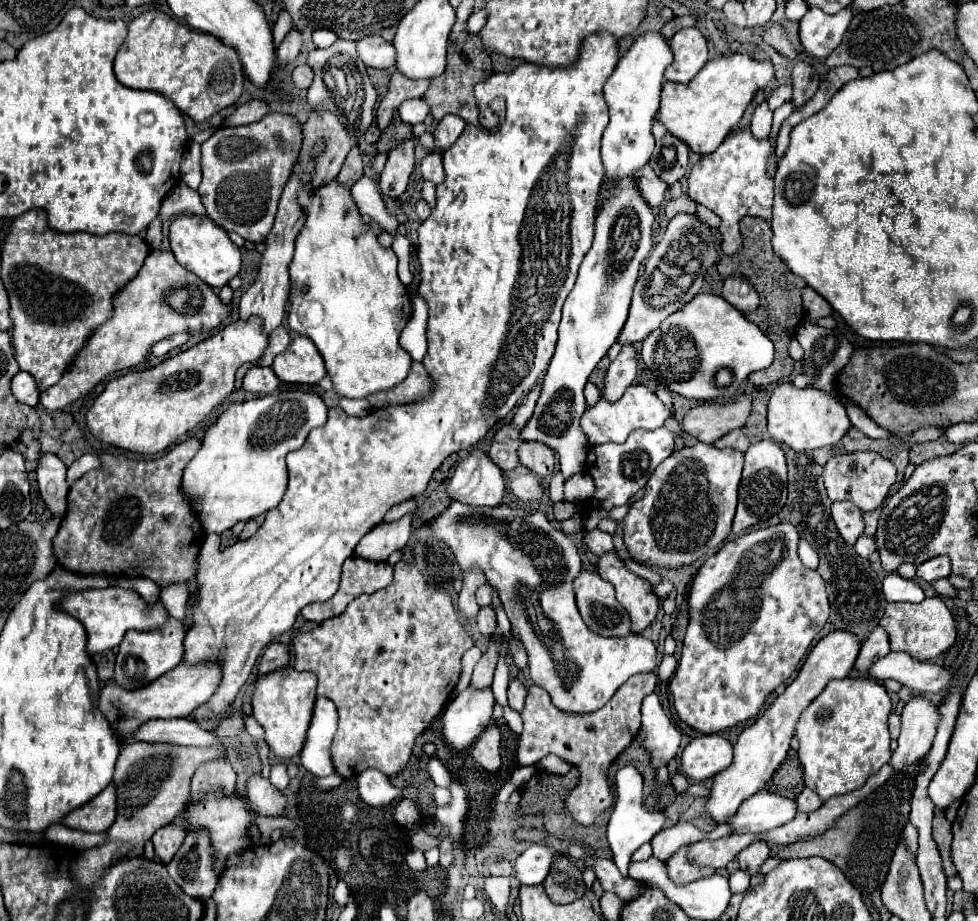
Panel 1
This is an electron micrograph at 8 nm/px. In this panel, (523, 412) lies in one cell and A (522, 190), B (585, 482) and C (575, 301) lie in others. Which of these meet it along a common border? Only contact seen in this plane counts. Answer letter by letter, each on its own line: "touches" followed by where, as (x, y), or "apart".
A: touches (524, 396)
B: apart
C: touches (534, 407)

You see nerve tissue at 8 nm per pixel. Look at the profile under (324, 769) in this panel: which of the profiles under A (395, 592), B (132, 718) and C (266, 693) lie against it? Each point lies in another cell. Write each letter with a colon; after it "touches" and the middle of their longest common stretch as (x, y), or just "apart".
A: touches (336, 729)
B: apart
C: touches (308, 727)

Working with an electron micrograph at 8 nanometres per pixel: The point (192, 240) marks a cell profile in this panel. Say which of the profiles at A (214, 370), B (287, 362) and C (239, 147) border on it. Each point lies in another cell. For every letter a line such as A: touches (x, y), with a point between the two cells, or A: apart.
A: apart
B: apart
C: touches (216, 223)

